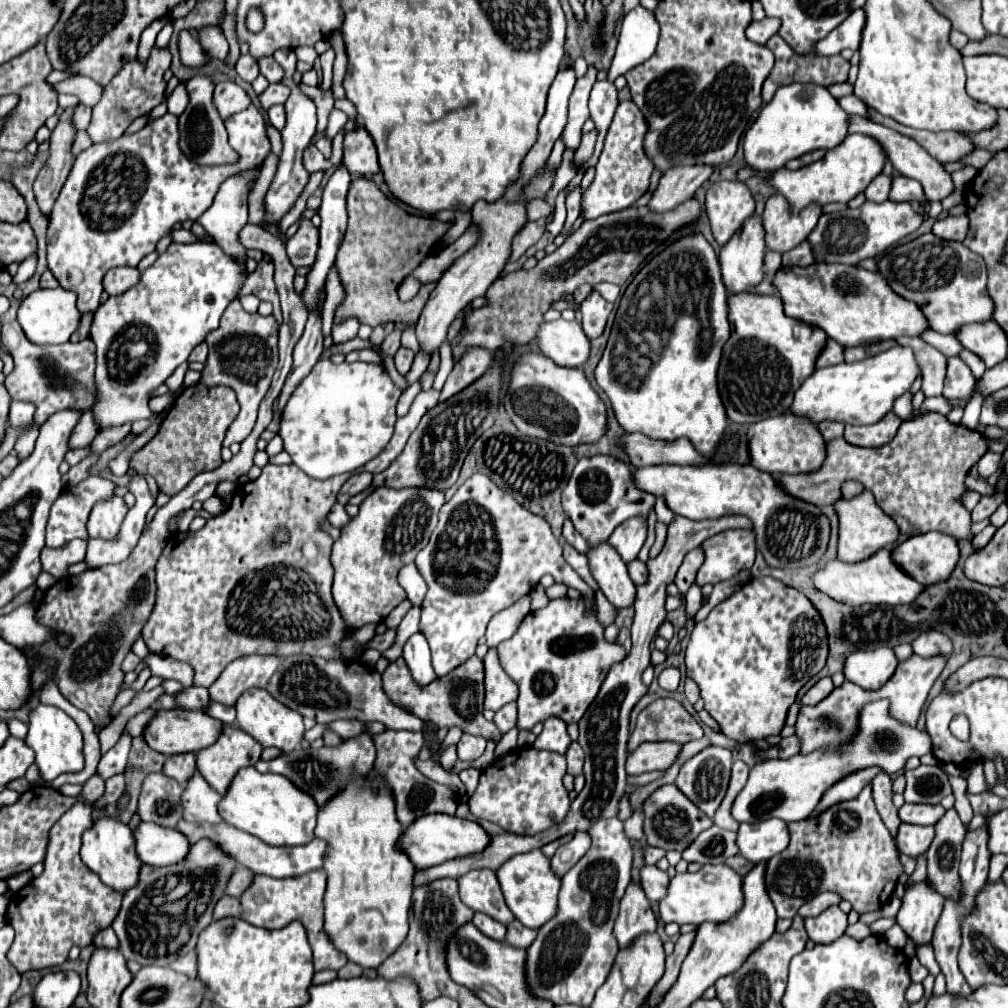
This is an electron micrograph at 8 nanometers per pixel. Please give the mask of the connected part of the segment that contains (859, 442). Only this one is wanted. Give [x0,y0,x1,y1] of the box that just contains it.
[843,411,901,447]

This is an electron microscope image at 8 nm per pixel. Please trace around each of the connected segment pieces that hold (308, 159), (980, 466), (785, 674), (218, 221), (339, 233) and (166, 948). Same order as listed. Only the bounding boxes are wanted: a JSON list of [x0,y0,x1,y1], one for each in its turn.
[[303,145,329,173],[977,451,1001,477],[685,577,827,743],[197,173,257,261],[301,163,351,309],[111,839,237,965]]

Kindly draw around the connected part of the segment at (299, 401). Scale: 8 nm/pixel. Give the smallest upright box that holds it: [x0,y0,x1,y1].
[279,359,401,479]

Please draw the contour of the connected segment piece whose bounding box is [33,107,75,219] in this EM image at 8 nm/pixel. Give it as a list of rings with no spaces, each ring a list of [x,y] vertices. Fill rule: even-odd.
[[[69,107],[59,117],[57,127],[51,131],[51,147],[49,157],[39,171],[35,179],[35,199],[39,205],[39,211],[49,219],[51,207],[55,205],[55,199],[59,197],[59,191],[63,189],[63,183],[67,181],[67,175],[71,173],[71,163],[75,161],[71,147],[75,141],[75,125],[71,121],[75,107]]]

